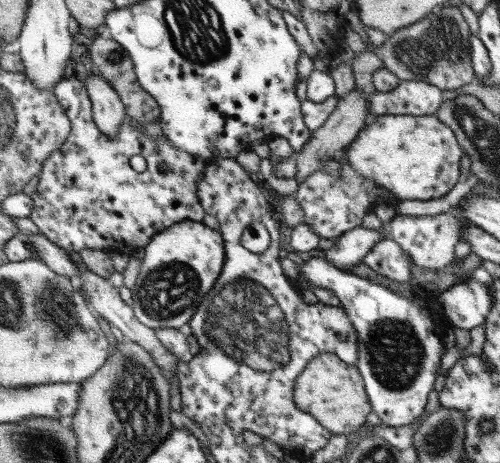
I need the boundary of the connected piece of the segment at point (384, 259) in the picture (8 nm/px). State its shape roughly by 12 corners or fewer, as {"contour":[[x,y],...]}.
{"contour":[[392,238],[382,239],[364,263],[407,283],[413,258]]}

